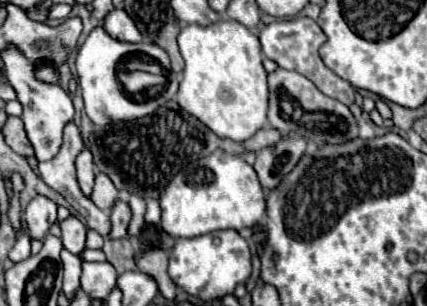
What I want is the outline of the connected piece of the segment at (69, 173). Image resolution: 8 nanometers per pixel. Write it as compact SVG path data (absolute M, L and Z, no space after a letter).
M72 122L72 124L68 124L66 130L64 130L64 144L62 144L58 156L52 158L52 160L48 160L48 162L40 162L40 164L38 164L40 176L42 176L42 180L44 180L50 188L58 190L58 192L68 200L68 204L70 204L72 208L76 208L76 210L86 218L90 230L96 230L102 238L108 238L108 234L110 234L110 216L108 216L108 212L98 210L98 208L94 206L94 202L82 194L82 190L80 190L80 186L78 186L78 180L76 180L76 156L78 156L82 150L84 150L82 136L80 136L76 124Z

